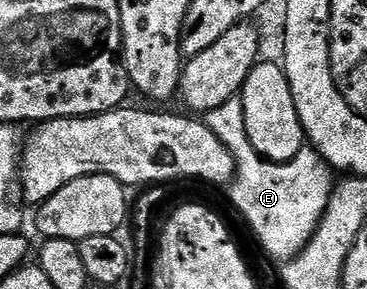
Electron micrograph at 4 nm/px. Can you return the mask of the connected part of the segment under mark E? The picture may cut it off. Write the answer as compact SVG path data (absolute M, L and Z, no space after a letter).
M239 96L229 98L229 102L217 106L217 110L206 113L205 123L235 159L235 178L229 185L229 191L236 210L247 219L260 246L273 259L278 262L291 260L313 238L329 206L331 191L337 183L331 165L325 163L316 148L310 146L304 146L295 160L284 164L265 160L257 150L253 150L245 134L243 101Z

